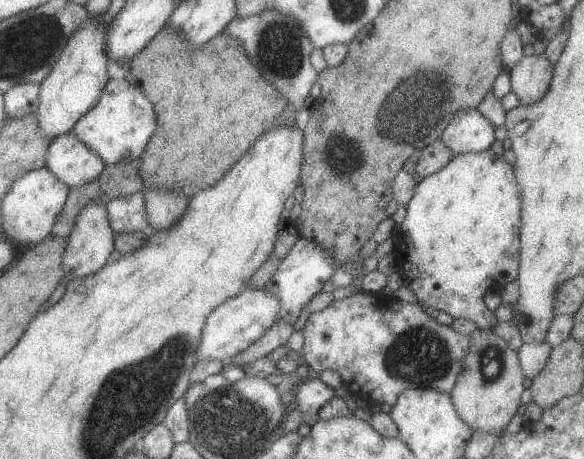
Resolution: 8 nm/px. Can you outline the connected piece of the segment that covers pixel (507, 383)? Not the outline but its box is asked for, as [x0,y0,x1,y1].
[450,329,525,435]

